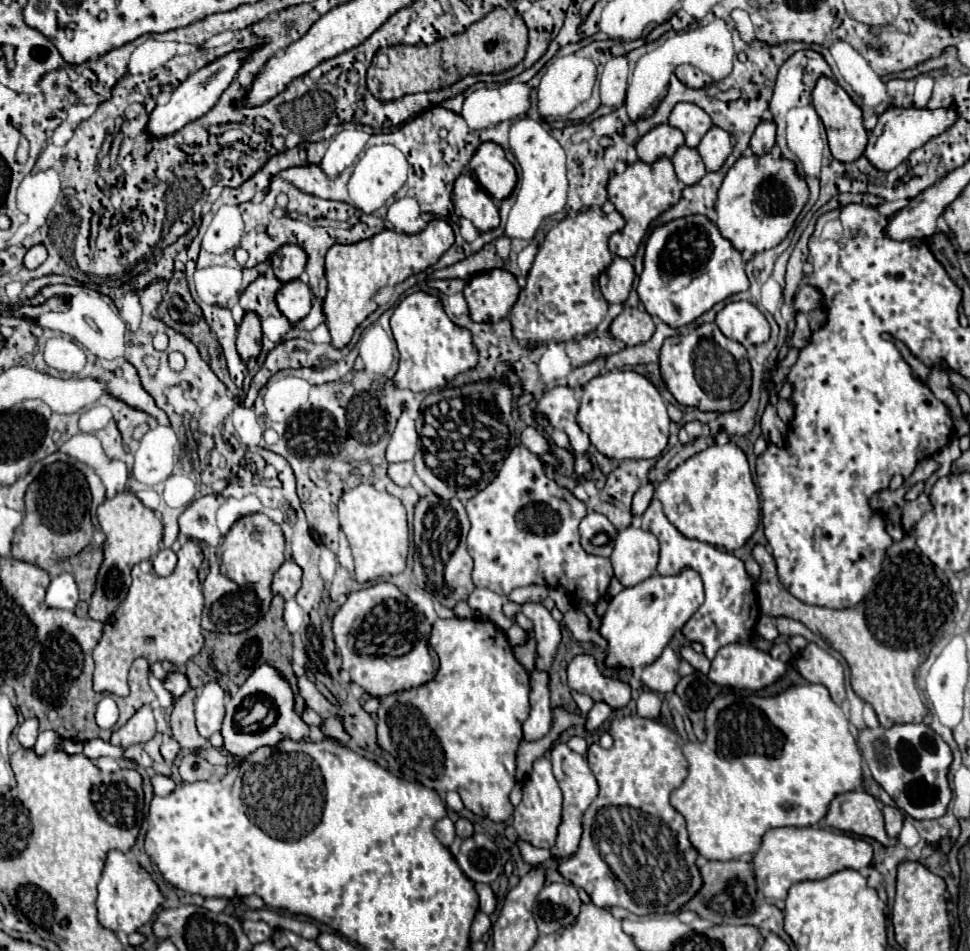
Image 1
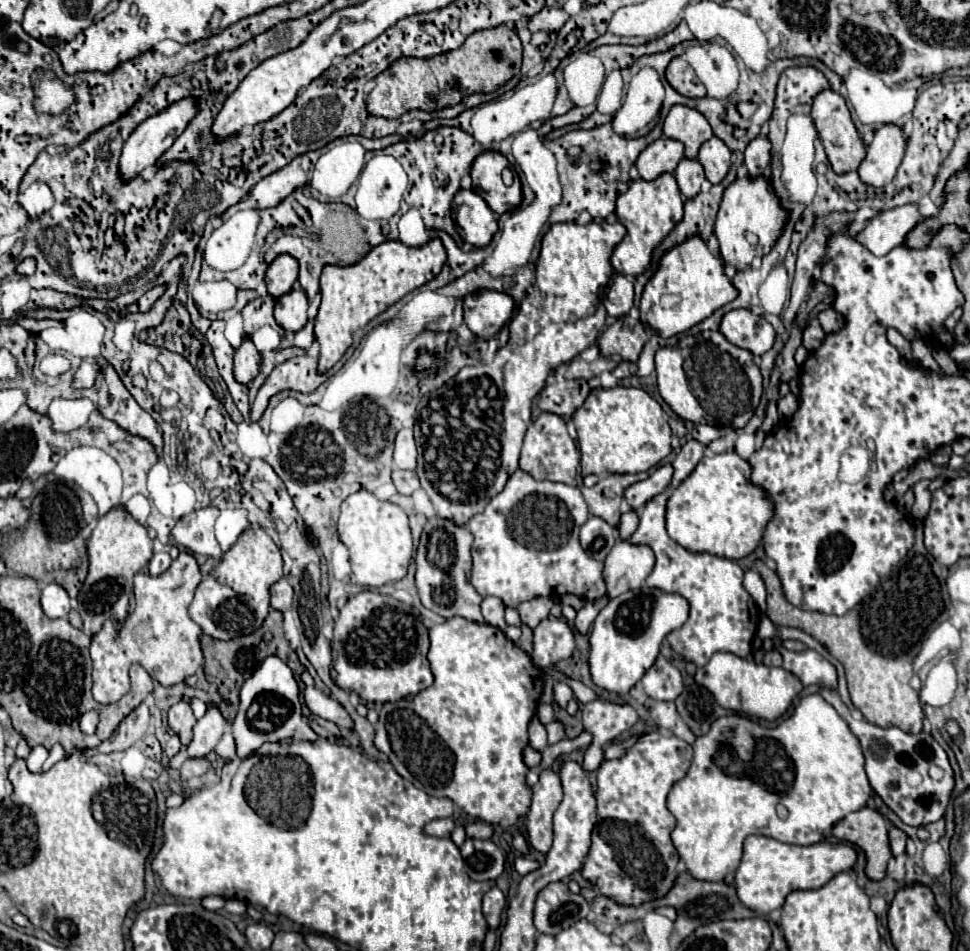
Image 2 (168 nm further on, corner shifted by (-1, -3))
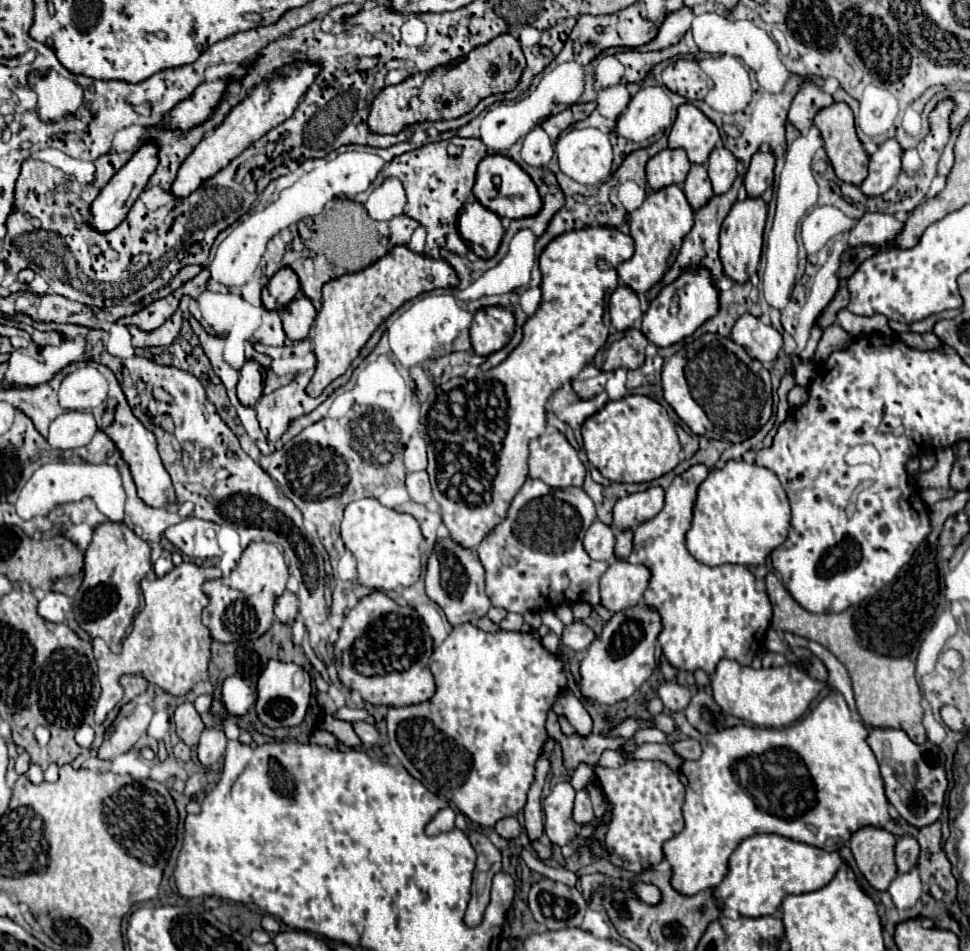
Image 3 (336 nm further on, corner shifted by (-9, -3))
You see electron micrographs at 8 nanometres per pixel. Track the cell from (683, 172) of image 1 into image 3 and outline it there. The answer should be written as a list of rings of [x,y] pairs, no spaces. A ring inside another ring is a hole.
[[[693,164],[691,172],[683,184],[683,192],[693,210],[703,208],[713,198],[713,188],[703,164]]]

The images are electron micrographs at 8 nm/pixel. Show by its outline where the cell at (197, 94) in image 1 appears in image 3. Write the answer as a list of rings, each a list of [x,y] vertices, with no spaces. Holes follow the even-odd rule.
[[[155,144],[141,146],[133,154],[133,158],[109,180],[109,184],[105,188],[101,188],[99,196],[91,202],[91,208],[89,208],[91,210],[91,220],[89,220],[91,228],[97,230],[97,232],[111,232],[113,228],[117,228],[125,220],[133,202],[145,190],[145,186],[147,186],[151,174],[155,172],[155,168],[157,168],[157,146]]]

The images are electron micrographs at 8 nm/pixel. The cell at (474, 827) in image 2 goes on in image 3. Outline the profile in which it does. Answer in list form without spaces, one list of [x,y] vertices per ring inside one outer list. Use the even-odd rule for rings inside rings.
[[[509,816],[509,818],[503,818],[503,820],[499,820],[497,824],[495,824],[495,832],[499,834],[499,836],[503,836],[503,838],[517,838],[519,834],[521,834],[521,824],[519,824],[519,820],[517,818],[513,818],[513,816]]]

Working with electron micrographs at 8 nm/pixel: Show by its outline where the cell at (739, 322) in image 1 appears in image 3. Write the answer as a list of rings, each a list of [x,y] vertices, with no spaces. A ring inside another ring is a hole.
[[[743,314],[735,322],[731,338],[739,346],[743,346],[749,352],[749,356],[753,356],[755,360],[761,360],[763,364],[775,362],[779,348],[783,346],[781,334],[773,326],[763,324],[759,318],[751,314]]]

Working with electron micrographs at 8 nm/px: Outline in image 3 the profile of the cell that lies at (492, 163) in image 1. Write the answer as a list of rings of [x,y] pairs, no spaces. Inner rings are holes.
[[[493,154],[493,156],[487,156],[487,158],[481,160],[481,164],[477,168],[477,180],[475,180],[475,186],[473,186],[473,194],[485,208],[489,208],[497,216],[501,216],[501,218],[505,216],[509,220],[535,216],[541,210],[541,204],[543,204],[539,190],[537,190],[535,182],[529,178],[529,174],[525,170],[521,170],[519,164],[515,164],[511,158],[507,158],[503,154]],[[493,176],[501,178],[499,190],[495,190],[495,186],[491,182]]]

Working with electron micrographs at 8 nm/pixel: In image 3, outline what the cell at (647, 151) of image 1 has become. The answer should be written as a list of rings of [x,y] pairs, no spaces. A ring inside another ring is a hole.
[[[665,148],[647,162],[647,184],[651,190],[667,188],[669,184],[681,186],[687,178],[691,164],[685,150]]]

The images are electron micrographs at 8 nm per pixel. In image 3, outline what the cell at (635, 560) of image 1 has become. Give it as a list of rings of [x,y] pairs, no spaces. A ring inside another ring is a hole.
[[[615,560],[601,576],[601,606],[609,612],[623,612],[641,602],[641,596],[649,584],[649,570],[645,566],[629,564],[627,560]]]

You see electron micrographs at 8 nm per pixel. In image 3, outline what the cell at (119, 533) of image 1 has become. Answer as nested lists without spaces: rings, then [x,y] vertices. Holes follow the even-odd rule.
[[[103,522],[97,526],[91,544],[85,550],[83,584],[77,590],[77,596],[73,596],[73,610],[83,618],[75,620],[91,638],[103,638],[113,652],[121,650],[121,640],[125,638],[139,608],[139,582],[151,570],[149,554],[151,548],[145,540],[135,536],[135,532],[125,524],[113,522]]]

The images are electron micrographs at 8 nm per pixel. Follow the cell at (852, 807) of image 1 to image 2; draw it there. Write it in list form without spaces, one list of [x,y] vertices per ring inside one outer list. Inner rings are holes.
[[[869,806],[851,812],[833,826],[833,836],[837,836],[839,840],[853,842],[865,850],[865,872],[871,880],[881,880],[887,872],[887,862],[891,858],[887,826],[887,820]]]

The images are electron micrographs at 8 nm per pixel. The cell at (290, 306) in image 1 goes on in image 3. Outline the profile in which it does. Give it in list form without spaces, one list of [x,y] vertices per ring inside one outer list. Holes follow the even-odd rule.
[[[299,296],[283,308],[281,320],[283,320],[283,330],[289,340],[305,340],[315,320],[315,308],[309,298]]]

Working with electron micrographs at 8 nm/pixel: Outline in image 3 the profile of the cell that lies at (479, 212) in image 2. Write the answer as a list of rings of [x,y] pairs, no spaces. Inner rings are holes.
[[[479,202],[463,206],[457,228],[465,244],[483,260],[489,260],[497,254],[505,234],[501,218]]]

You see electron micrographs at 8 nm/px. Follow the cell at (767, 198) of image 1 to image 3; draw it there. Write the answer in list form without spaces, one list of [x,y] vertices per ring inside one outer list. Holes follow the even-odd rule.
[[[747,198],[743,202],[735,202],[731,212],[727,214],[723,226],[721,226],[721,238],[719,238],[719,256],[723,264],[723,274],[735,280],[737,284],[745,284],[753,272],[757,272],[757,264],[761,260],[761,248],[763,248],[763,228],[767,218],[767,204],[761,198]]]

